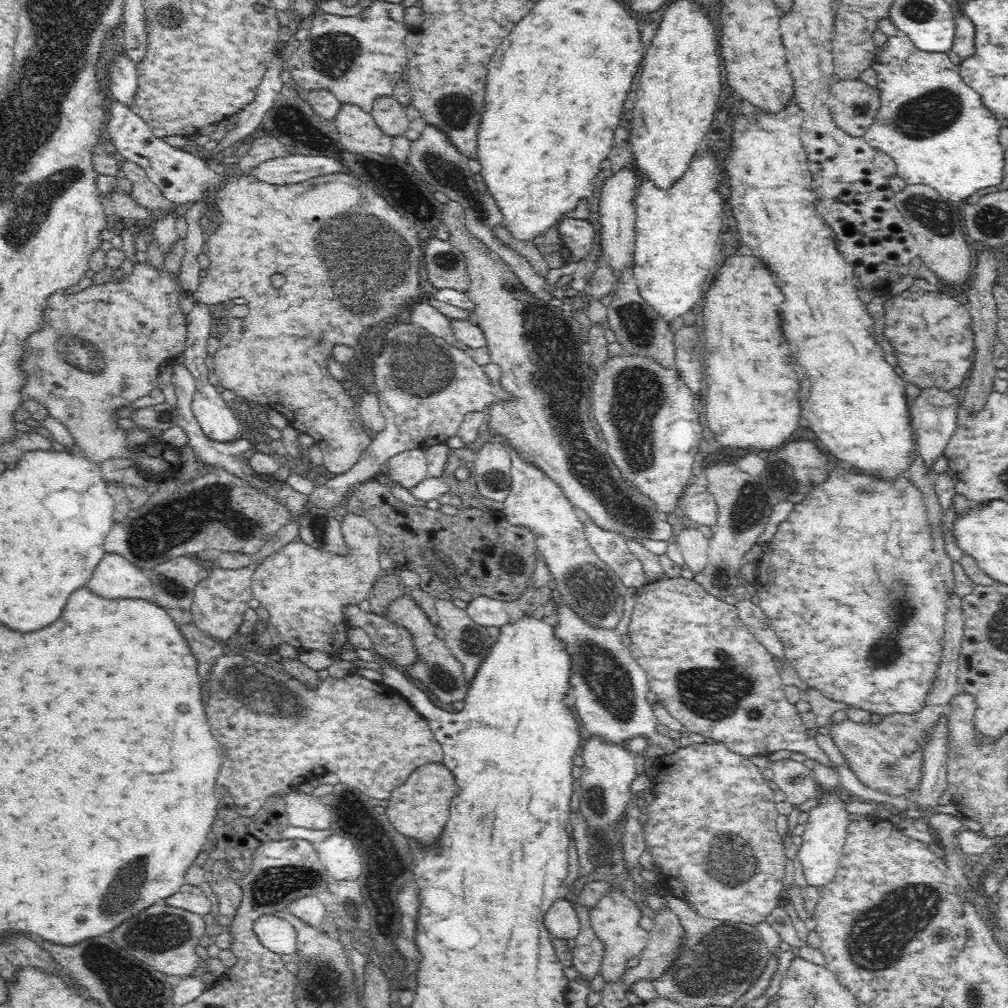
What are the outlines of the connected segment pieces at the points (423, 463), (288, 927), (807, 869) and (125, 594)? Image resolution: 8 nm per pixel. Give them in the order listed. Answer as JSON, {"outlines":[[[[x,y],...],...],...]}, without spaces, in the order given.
{"outlines":[[[[408,449],[388,459],[388,476],[392,482],[410,490],[428,477],[427,460],[422,449]]],[[[273,914],[260,915],[252,923],[253,934],[262,946],[281,954],[296,952],[294,927],[286,920]]],[[[832,793],[828,795],[819,795],[818,804],[808,811],[808,820],[802,824],[802,834],[800,834],[798,852],[795,859],[802,864],[802,874],[806,884],[810,886],[821,887],[826,882],[832,880],[835,876],[836,860],[840,856],[841,846],[847,833],[847,822],[850,820],[850,812],[844,805],[844,796],[842,793]]],[[[105,554],[94,567],[85,587],[96,597],[110,599],[137,599],[153,603],[154,586],[149,574],[134,566],[122,556]]]]}

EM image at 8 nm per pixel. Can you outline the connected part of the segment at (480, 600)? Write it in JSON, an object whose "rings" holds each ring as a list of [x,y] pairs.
{"rings":[[[478,596],[478,598],[472,598],[468,602],[466,613],[479,627],[500,628],[502,624],[506,624],[506,622],[511,620],[509,613],[504,607],[504,602],[488,598],[488,596]]]}

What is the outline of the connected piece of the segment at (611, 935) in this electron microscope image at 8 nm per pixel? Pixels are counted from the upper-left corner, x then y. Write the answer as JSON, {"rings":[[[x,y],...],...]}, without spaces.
{"rings":[[[616,884],[616,890],[599,897],[596,904],[590,908],[590,926],[594,929],[604,946],[604,958],[600,974],[606,982],[619,982],[628,967],[626,962],[639,956],[648,940],[648,931],[639,925],[642,914],[640,908],[632,899],[624,894],[624,888]]]}

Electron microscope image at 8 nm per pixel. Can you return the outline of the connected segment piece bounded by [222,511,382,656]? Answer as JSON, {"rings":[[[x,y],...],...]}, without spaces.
{"rings":[[[346,511],[342,518],[340,531],[350,548],[346,558],[294,540],[284,543],[260,561],[254,561],[250,592],[268,610],[270,622],[263,634],[236,634],[222,643],[226,650],[240,655],[244,652],[268,655],[273,654],[280,644],[286,643],[300,651],[312,648],[335,656],[342,653],[349,642],[345,608],[368,598],[378,581],[377,574],[381,570],[378,554],[382,548],[379,532],[366,516]]]}

